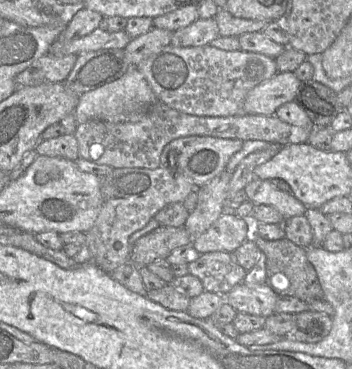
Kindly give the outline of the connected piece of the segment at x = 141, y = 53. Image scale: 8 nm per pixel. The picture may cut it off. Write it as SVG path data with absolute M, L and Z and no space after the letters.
M152 27L147 33L132 38L123 49L125 57L132 67L159 52L171 42L173 32Z

